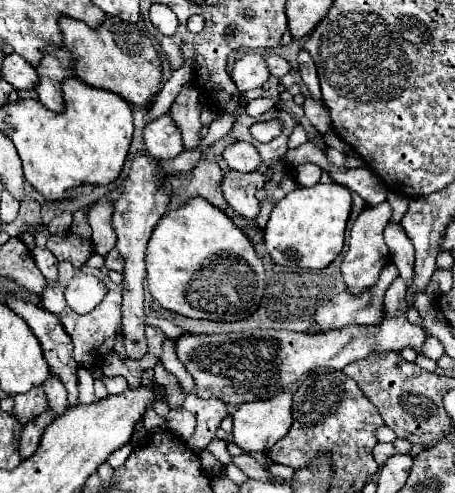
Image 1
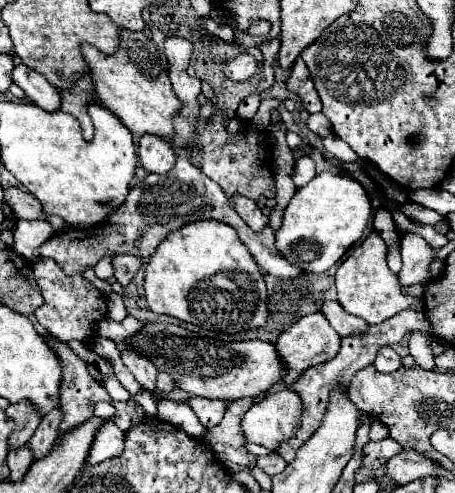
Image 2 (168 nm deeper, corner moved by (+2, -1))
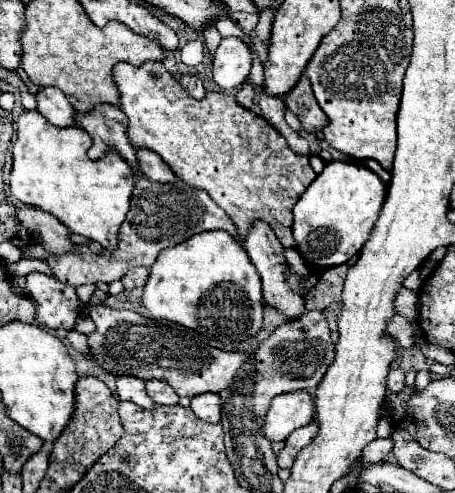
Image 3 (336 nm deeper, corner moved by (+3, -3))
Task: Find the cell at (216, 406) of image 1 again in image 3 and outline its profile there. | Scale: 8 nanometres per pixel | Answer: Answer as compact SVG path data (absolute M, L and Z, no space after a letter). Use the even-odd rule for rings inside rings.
M203 393L199 397L191 399L191 411L207 421L207 423L219 423L221 421L221 401L217 393Z

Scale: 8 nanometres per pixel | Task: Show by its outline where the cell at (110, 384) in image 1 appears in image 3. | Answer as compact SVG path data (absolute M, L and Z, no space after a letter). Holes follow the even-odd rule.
M121 375L115 377L115 385L117 385L117 395L121 401L133 401L143 409L153 409L157 403L153 403L145 391L145 383L143 379L135 379L131 375Z

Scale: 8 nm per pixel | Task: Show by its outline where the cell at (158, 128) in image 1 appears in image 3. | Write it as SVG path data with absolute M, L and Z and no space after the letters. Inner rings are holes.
M137 149L137 159L139 159L139 171L147 179L159 181L159 183L171 183L171 179L175 179L175 173L171 171L171 167L157 153L149 149Z

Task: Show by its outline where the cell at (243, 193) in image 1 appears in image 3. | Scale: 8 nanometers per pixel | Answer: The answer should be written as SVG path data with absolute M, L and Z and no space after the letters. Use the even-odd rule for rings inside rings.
M257 221L249 227L249 233L247 233L247 239L241 243L245 247L245 251L249 253L251 257L251 263L257 267L259 275L261 275L261 281L263 281L263 299L267 305L273 305L277 307L279 311L283 311L283 315L287 315L289 319L297 319L303 315L305 311L305 299L301 295L295 295L287 283L285 283L285 255L283 255L283 247L279 243L279 239L275 237L275 233L271 231L271 227L263 221Z

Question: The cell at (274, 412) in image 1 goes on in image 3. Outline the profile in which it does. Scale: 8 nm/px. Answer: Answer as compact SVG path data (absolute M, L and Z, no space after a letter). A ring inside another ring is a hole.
M307 391L277 395L265 415L263 433L269 441L285 441L291 431L307 425L315 415L313 397Z

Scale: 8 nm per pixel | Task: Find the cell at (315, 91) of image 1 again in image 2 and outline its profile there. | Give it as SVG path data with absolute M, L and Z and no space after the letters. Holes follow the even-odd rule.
M300 57L296 59L296 63L292 67L292 73L286 79L286 89L290 93L294 93L302 101L302 105L304 105L304 109L308 113L322 111L322 101L320 101L320 97L318 97L318 93L314 89L314 83L310 79L308 67L304 65L304 61Z

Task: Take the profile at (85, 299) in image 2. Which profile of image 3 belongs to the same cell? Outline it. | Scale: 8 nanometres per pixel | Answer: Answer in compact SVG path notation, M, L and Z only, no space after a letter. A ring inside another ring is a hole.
M29 273L27 277L27 293L39 303L35 323L45 329L65 329L71 331L75 327L75 319L79 315L77 305L81 305L75 287L67 287L67 283L57 281L45 273Z

